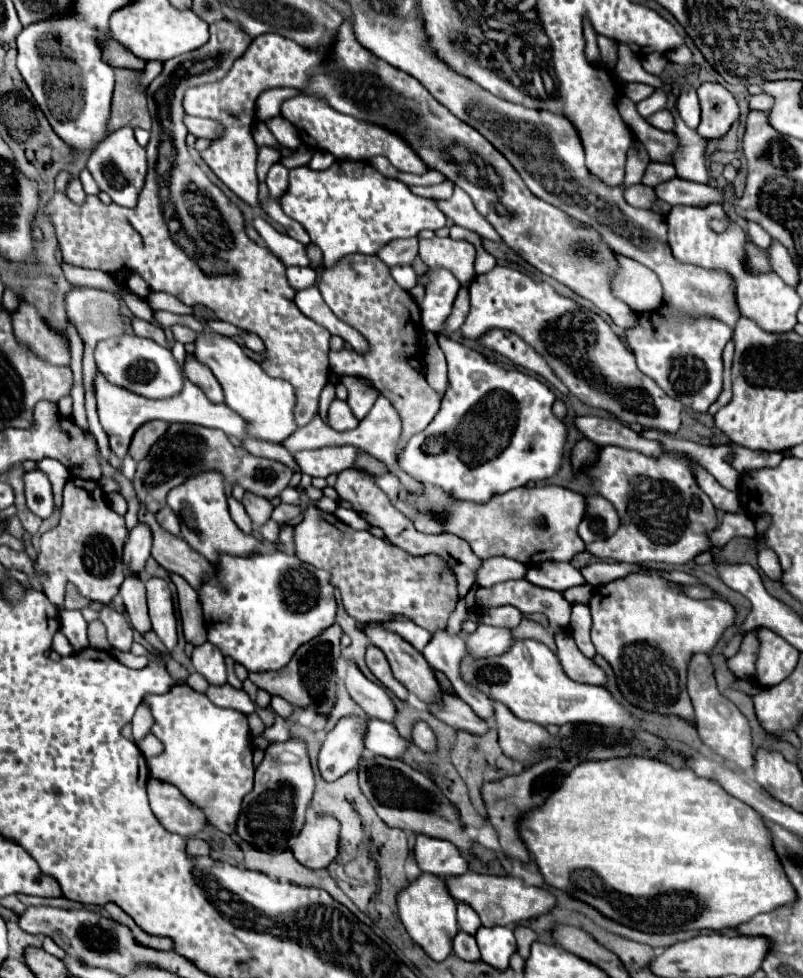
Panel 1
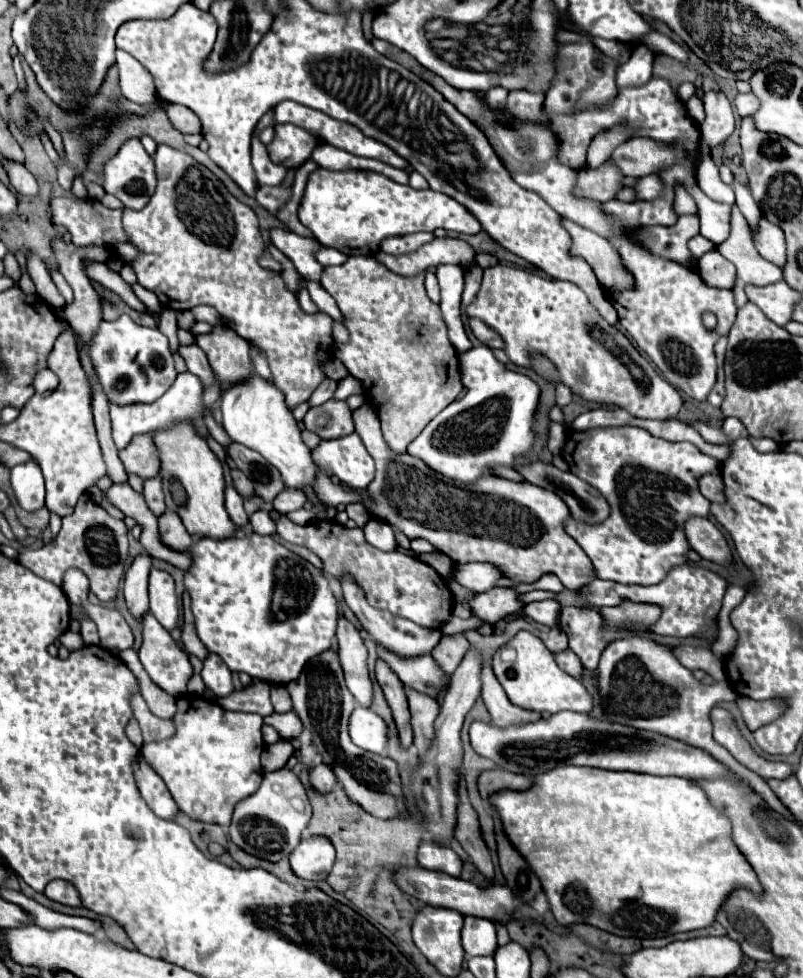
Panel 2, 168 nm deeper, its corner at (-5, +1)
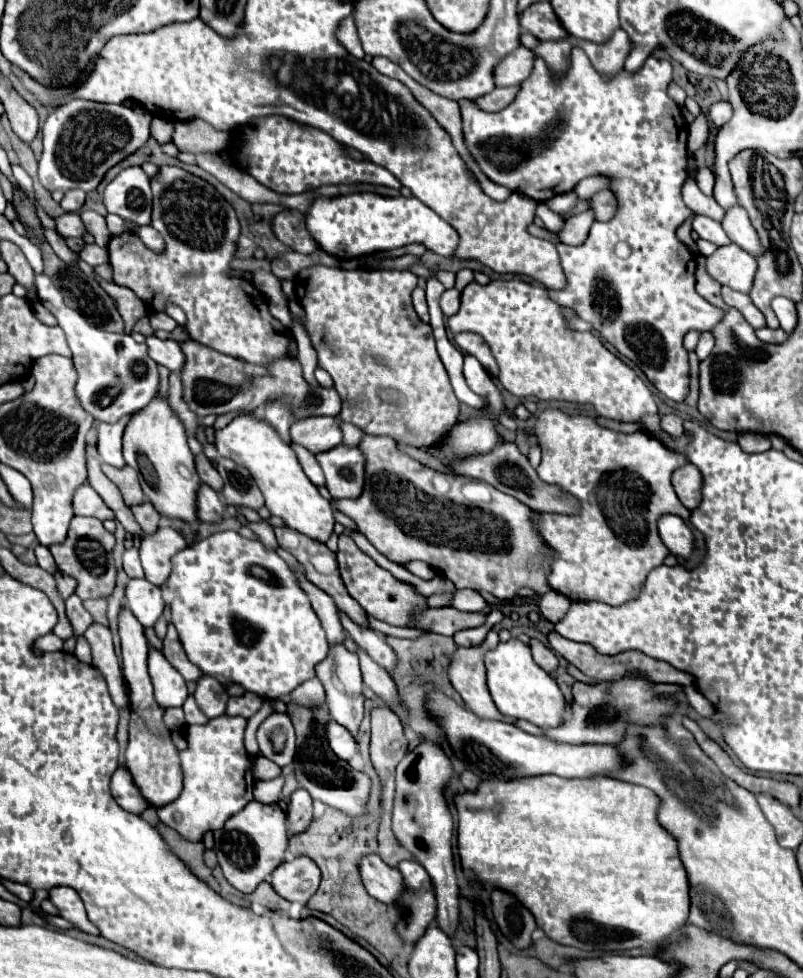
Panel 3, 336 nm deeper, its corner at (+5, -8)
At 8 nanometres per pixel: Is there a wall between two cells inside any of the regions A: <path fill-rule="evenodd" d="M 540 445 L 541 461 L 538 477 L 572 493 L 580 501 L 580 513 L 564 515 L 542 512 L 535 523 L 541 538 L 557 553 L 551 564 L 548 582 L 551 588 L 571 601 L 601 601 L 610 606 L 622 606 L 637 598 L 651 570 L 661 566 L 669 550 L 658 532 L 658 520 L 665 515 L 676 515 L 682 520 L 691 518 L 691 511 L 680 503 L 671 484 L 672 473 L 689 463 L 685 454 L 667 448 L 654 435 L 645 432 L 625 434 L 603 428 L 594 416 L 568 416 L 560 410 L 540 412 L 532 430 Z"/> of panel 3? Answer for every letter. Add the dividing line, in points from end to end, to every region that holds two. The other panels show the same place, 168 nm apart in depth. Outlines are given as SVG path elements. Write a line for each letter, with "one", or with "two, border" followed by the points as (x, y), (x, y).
A: one

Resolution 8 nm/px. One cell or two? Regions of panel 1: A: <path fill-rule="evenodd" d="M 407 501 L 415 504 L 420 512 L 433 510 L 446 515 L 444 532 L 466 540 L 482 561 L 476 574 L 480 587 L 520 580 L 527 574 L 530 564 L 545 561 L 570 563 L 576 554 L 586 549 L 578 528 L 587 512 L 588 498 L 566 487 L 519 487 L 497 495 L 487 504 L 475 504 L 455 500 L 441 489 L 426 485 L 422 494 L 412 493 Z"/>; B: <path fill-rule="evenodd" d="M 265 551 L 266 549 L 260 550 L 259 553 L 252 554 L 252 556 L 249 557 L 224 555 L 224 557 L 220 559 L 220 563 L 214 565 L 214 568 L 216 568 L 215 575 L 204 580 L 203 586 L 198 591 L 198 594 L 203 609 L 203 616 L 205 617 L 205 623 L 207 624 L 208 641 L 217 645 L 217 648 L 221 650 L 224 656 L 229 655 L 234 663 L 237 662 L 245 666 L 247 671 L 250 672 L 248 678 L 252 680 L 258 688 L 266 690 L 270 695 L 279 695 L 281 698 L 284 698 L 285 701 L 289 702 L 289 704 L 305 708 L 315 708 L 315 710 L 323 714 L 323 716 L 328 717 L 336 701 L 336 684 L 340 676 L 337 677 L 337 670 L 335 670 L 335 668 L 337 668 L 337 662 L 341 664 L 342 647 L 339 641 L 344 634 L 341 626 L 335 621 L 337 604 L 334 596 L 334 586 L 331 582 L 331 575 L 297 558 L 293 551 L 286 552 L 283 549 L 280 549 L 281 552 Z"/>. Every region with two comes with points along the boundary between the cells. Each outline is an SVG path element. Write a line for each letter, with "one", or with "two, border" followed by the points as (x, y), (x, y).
A: two, border (481, 560), (494, 555), (503, 555), (520, 560), (528, 566)
B: two, border (335, 623), (330, 623), (317, 635), (303, 643), (282, 667), (250, 673)

